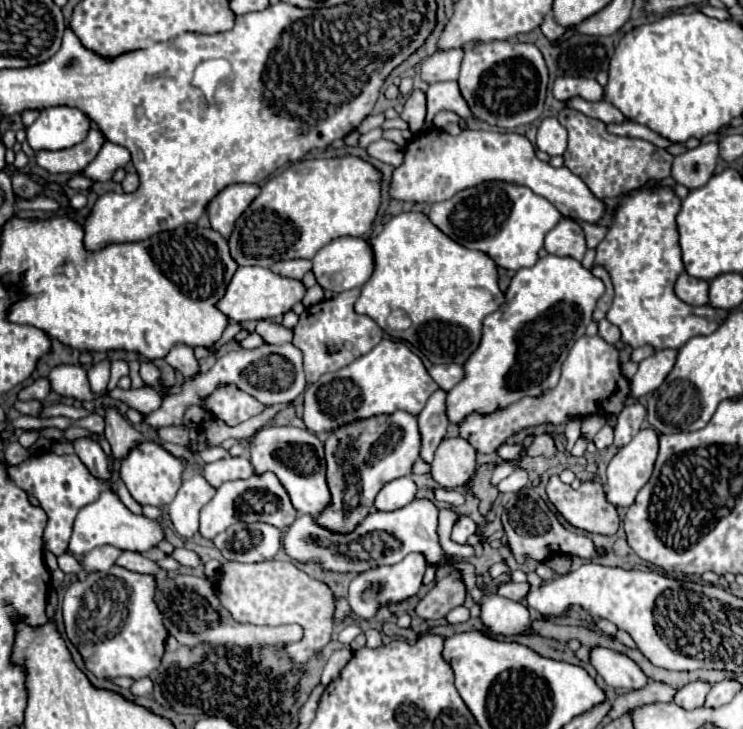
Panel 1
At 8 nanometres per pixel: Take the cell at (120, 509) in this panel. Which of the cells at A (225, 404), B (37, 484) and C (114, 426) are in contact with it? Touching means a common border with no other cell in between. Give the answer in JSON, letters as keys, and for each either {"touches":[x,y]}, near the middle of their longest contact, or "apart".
{"A":"apart","B":{"touches":[77,513]},"C":"apart"}

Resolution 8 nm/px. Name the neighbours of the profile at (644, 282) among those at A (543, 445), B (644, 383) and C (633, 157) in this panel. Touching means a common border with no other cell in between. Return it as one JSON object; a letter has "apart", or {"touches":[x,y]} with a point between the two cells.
{"A":"apart","B":{"touches":[667,348]},"C":{"touches":[641,187]}}

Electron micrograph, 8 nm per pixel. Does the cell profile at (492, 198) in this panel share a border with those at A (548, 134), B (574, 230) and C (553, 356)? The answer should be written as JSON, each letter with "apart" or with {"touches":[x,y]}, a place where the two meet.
{"A":"apart","B":{"touches":[549,231]},"C":{"touches":[527,267]}}

